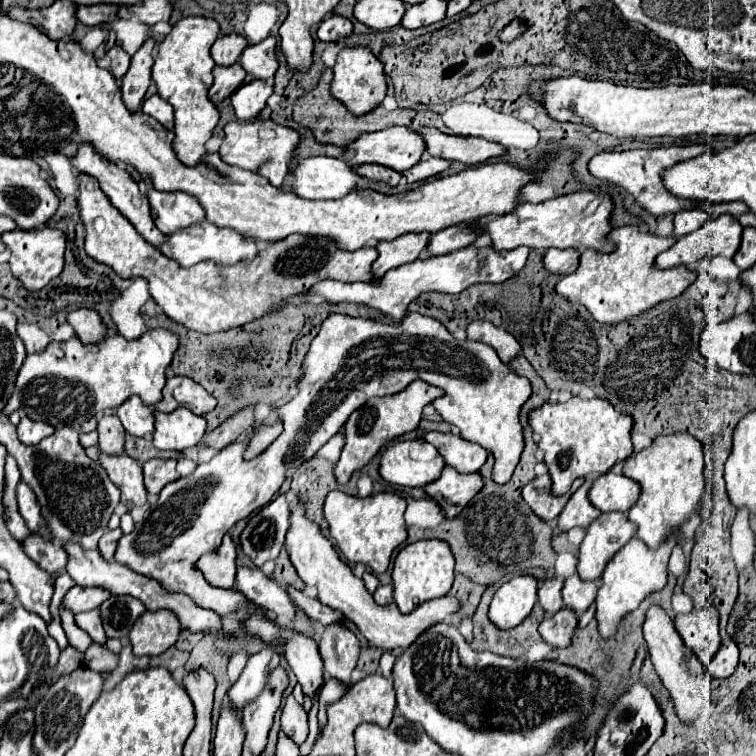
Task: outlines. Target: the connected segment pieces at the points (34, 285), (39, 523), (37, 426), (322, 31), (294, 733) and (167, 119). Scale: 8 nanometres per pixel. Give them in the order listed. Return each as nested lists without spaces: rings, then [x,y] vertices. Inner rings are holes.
[[[34,228],[34,230],[12,230],[2,236],[4,244],[10,250],[10,268],[12,274],[24,284],[30,292],[40,292],[44,286],[50,284],[56,276],[64,270],[64,252],[66,252],[66,234],[54,228]]]
[[[20,480],[18,488],[16,488],[16,496],[18,496],[20,514],[26,520],[26,526],[32,532],[42,532],[44,536],[48,536],[48,532],[44,528],[44,520],[40,516],[40,504],[36,500],[36,494],[28,488],[28,484],[24,484],[24,480]]]
[[[24,416],[18,424],[18,436],[20,436],[20,442],[24,442],[24,444],[38,444],[42,438],[50,436],[52,432],[54,432],[54,428],[50,424],[30,420],[28,416]]]
[[[330,14],[318,28],[320,40],[338,40],[338,36],[350,36],[352,34],[352,20],[340,14]]]
[[[292,694],[286,698],[286,706],[282,710],[282,728],[284,728],[284,732],[288,732],[288,736],[292,736],[300,744],[308,736],[308,714],[294,700]]]
[[[158,94],[150,96],[148,100],[144,100],[142,110],[144,110],[146,114],[150,114],[152,118],[156,118],[164,128],[168,128],[168,130],[172,130],[172,128],[174,128],[174,114],[172,114],[172,106],[170,106],[166,100],[162,100]]]

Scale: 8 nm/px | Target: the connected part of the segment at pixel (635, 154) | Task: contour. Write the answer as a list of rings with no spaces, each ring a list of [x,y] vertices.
[[[690,144],[690,146],[668,146],[668,148],[638,148],[638,150],[624,150],[624,152],[598,152],[588,162],[588,172],[600,180],[608,180],[612,184],[618,184],[620,188],[628,190],[636,202],[646,208],[650,214],[664,216],[664,214],[676,214],[678,210],[686,210],[696,206],[696,202],[676,198],[672,196],[660,178],[660,172],[676,162],[690,160],[702,152],[708,152],[710,148],[706,144]]]

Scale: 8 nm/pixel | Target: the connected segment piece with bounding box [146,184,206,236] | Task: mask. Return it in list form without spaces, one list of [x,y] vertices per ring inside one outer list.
[[[150,184],[146,192],[152,204],[152,218],[156,220],[156,226],[168,236],[206,220],[200,202],[186,192],[158,192]]]

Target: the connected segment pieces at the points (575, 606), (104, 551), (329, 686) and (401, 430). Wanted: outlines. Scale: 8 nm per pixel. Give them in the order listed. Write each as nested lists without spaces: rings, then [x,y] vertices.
[[[574,574],[564,582],[562,598],[564,598],[566,608],[574,610],[580,616],[594,604],[596,592],[598,592],[598,588],[594,582],[580,582],[578,576]]]
[[[116,528],[116,530],[108,530],[102,538],[100,538],[100,554],[106,558],[106,560],[112,560],[114,558],[114,552],[116,552],[116,546],[118,546],[118,540],[122,538],[122,530]]]
[[[330,679],[327,684],[321,690],[319,696],[319,712],[318,712],[318,724],[319,724],[319,734],[322,731],[322,728],[325,726],[327,722],[326,715],[326,706],[329,703],[335,702],[339,700],[344,691],[346,690],[346,686],[339,682],[336,679]]]
[[[414,380],[402,392],[384,396],[384,398],[372,398],[364,406],[360,406],[356,412],[352,412],[352,416],[346,420],[342,428],[346,444],[342,448],[340,460],[336,462],[336,470],[334,470],[338,482],[346,484],[356,470],[364,468],[380,452],[380,448],[384,448],[384,444],[390,444],[394,438],[416,430],[422,416],[422,408],[442,394],[444,394],[442,388],[436,388],[424,380]]]

